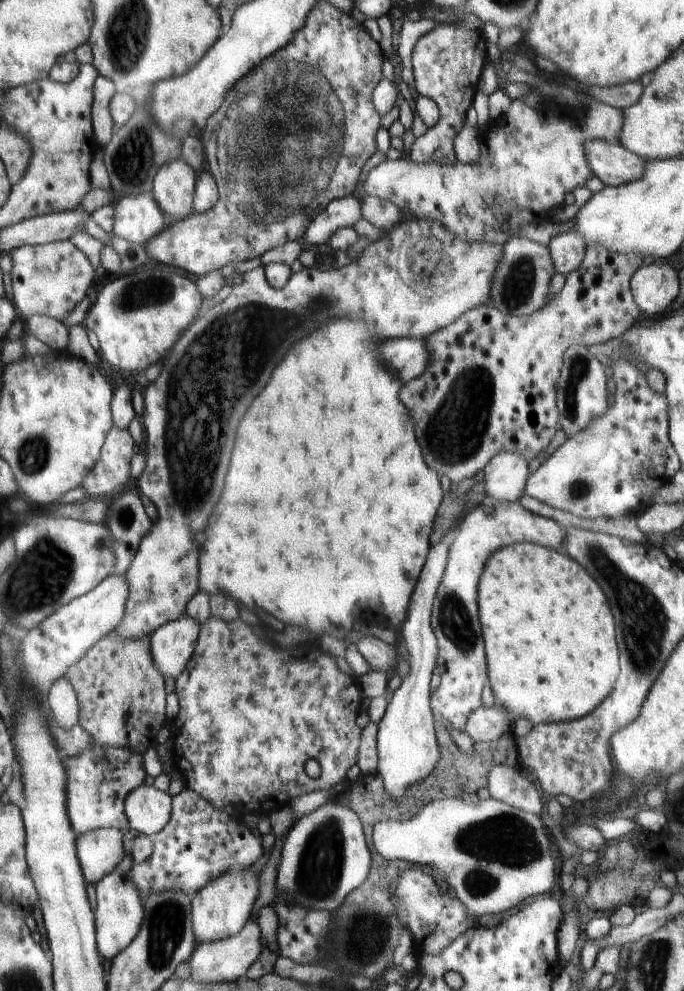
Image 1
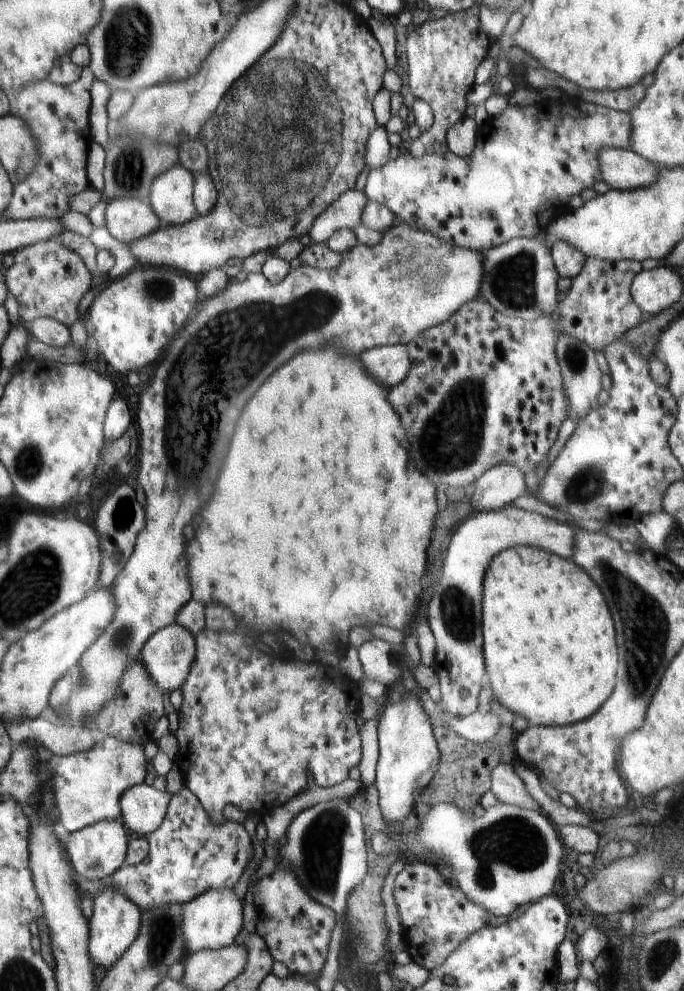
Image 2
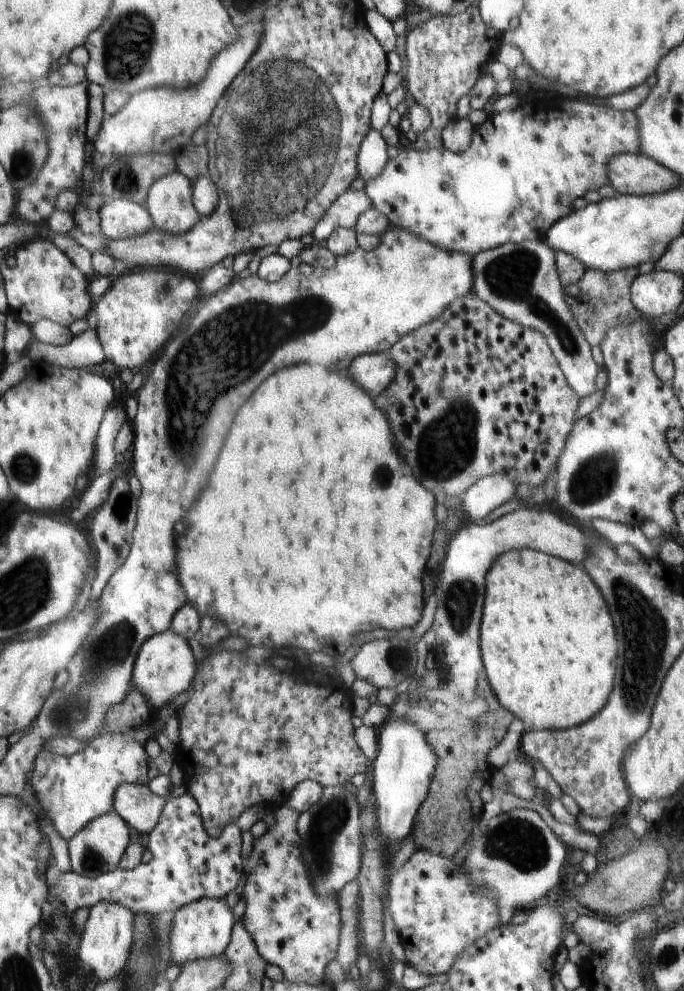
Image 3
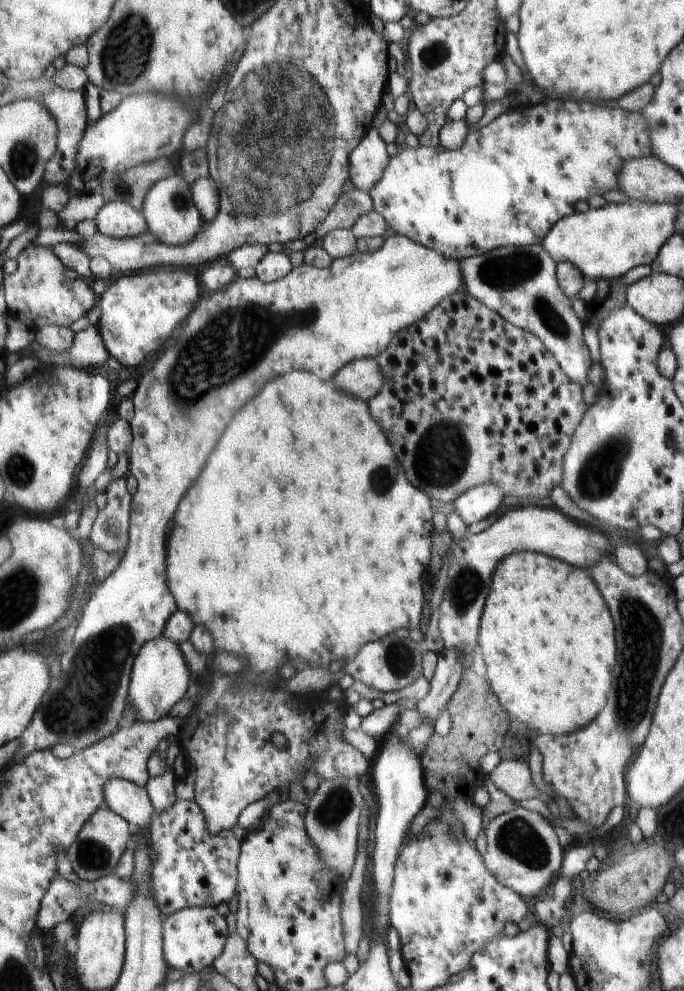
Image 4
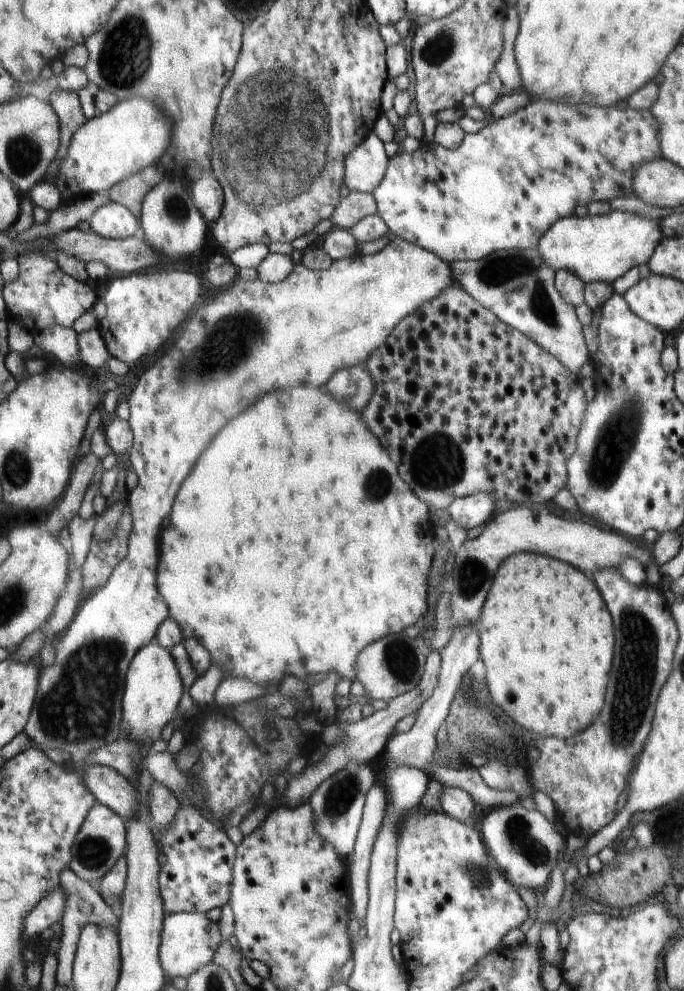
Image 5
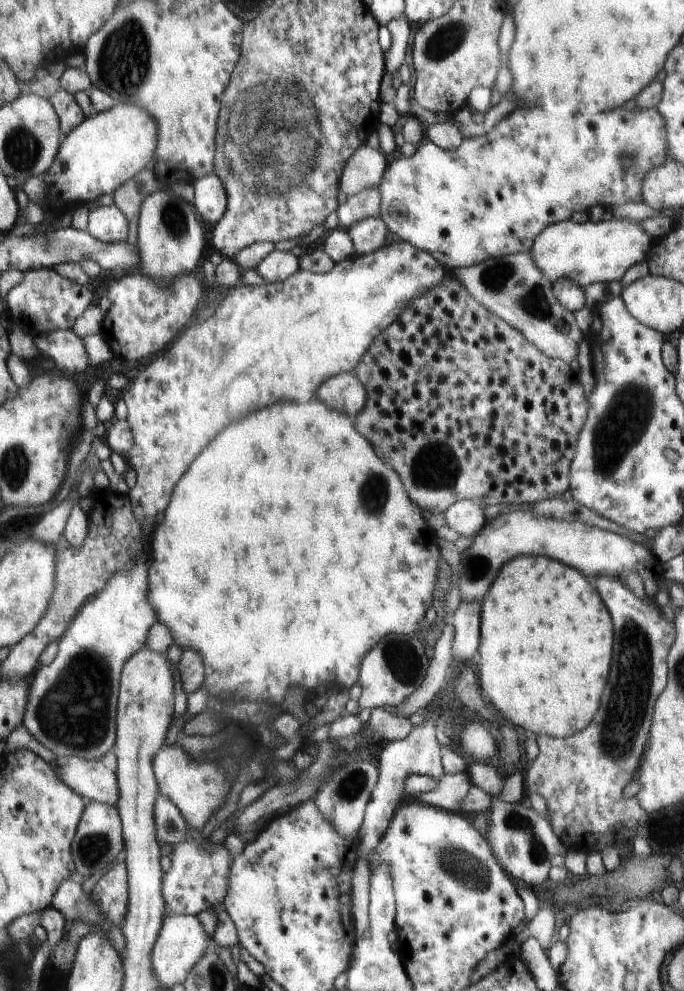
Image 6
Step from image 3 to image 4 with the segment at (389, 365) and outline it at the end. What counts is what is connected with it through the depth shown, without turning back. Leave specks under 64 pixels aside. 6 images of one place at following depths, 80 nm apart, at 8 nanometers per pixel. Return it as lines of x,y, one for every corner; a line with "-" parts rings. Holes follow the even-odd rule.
360,359
344,366
344,370
336,374
334,382
346,394
367,403
378,396
383,386
383,371
376,359

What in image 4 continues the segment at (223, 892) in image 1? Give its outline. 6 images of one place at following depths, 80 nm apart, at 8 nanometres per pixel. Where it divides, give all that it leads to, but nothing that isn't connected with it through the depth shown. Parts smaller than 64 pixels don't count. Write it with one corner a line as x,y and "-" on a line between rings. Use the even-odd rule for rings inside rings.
188,907
165,917
163,935
168,968
189,975
214,966
216,958
226,948
228,924
226,918
213,909
214,907

